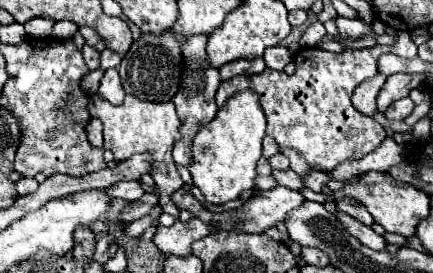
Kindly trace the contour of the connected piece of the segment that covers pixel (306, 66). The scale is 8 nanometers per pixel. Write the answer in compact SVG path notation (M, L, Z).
M400 31L394 45L376 45L372 49L344 49L342 53L330 53L330 51L322 51L322 49L304 47L294 55L294 59L296 59L296 73L294 75L286 75L284 71L266 69L260 75L232 77L232 79L220 83L218 93L216 93L216 105L218 107L226 105L226 101L238 91L250 89L250 91L258 93L260 105L262 105L264 115L268 119L266 135L270 135L280 147L290 147L290 149L298 151L314 171L332 171L332 169L322 169L322 167L334 167L336 169L344 161L362 159L364 155L376 151L380 147L380 143L386 139L384 127L380 123L376 123L372 117L356 111L352 101L350 101L354 89L362 81L372 79L376 75L376 61L382 53L396 53L396 55L414 57L416 55L416 43L410 39L408 31Z

